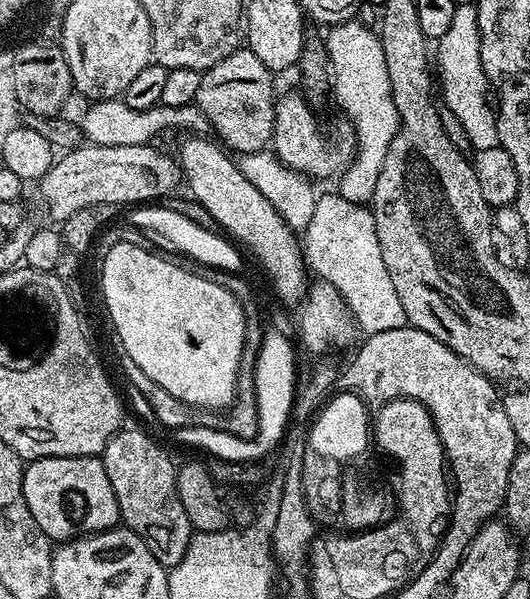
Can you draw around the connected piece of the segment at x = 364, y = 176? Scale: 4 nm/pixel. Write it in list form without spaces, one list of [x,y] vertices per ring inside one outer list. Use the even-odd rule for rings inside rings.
[[[349,19],[331,26],[327,33],[326,50],[334,97],[336,93],[337,103],[352,120],[351,132],[357,144],[352,164],[338,179],[338,192],[352,203],[367,206],[374,195],[374,187],[378,187],[382,159],[386,159],[386,151],[390,151],[390,143],[400,126],[398,107],[394,107],[390,71],[386,71],[386,55],[375,28],[367,29],[356,19]]]

